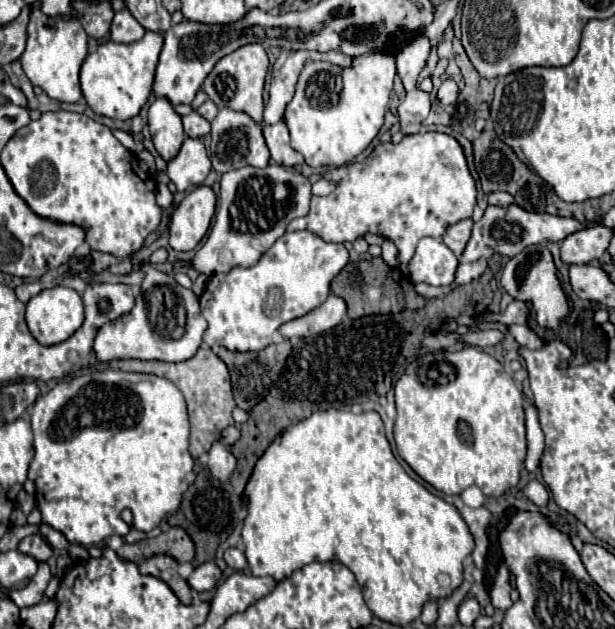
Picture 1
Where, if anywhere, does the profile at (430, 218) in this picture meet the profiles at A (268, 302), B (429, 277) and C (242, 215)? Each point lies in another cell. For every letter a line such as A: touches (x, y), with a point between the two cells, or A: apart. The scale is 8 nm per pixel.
A: touches (316, 234)
B: touches (416, 247)
C: touches (302, 215)

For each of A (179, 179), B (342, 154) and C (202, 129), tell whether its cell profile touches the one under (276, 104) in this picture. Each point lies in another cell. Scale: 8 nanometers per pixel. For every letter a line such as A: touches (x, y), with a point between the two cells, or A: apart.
A: apart
B: touches (301, 72)
C: apart

